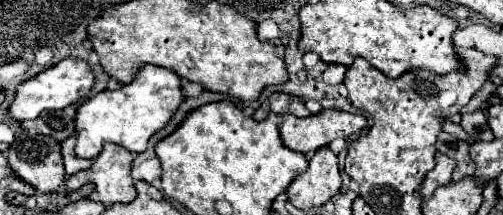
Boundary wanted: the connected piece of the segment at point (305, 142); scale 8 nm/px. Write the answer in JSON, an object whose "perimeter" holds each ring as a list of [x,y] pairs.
{"perimeter":[[[323,109],[309,117],[281,117],[281,139],[283,143],[299,153],[311,153],[319,147],[329,145],[333,139],[347,139],[353,133],[363,131],[367,125],[365,115],[355,115],[339,109]]]}

